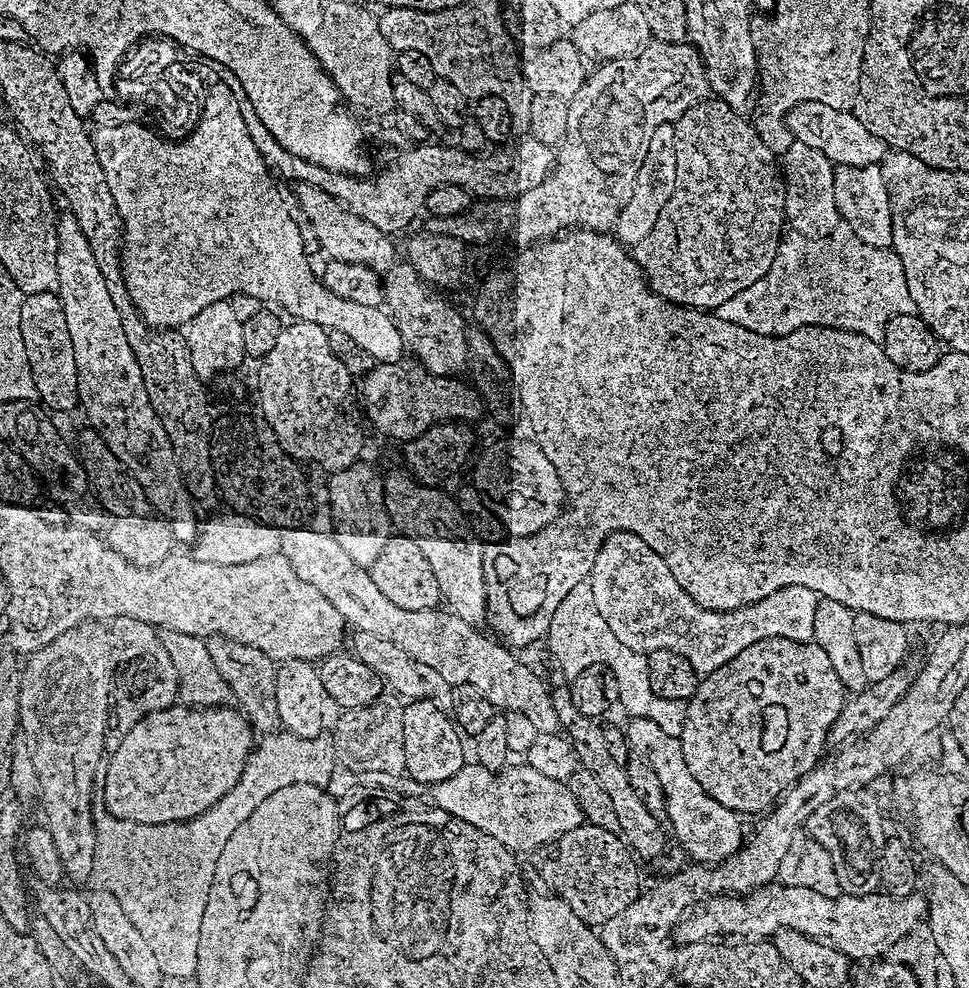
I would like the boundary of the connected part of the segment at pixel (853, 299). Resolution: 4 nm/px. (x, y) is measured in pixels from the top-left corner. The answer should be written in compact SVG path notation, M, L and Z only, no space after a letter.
M840 221L838 226L820 241L808 240L804 234L798 234L792 229L785 231L770 270L758 282L754 282L741 293L734 294L733 298L714 310L714 314L723 321L743 326L756 334L781 336L795 333L806 326L818 325L860 333L870 342L883 341L886 325L892 318L914 313L913 298L910 297L905 270L902 269L901 259L896 252L893 249L864 244L844 221Z

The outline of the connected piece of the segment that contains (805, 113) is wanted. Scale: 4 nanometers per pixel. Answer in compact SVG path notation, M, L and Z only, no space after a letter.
M802 102L788 112L788 134L792 140L806 142L806 146L814 146L814 150L822 150L833 165L845 164L852 167L864 167L871 164L879 165L888 155L890 149L851 112L834 110L834 106L826 106L822 102Z

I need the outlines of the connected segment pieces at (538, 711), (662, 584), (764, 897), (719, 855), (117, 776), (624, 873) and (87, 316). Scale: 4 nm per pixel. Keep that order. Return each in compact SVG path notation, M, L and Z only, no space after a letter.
M310 527L283 529L280 534L280 552L290 562L290 566L298 570L298 578L302 578L302 582L310 582L310 586L314 586L318 594L322 594L334 605L334 610L342 614L345 625L351 626L357 632L374 634L383 641L394 642L403 653L410 654L411 658L418 659L423 665L430 666L436 673L442 674L450 685L474 686L474 690L478 690L482 698L486 698L486 702L492 704L493 709L504 714L510 712L522 714L530 718L530 722L534 722L534 726L538 726L540 732L555 732L560 728L558 714L554 714L554 702L549 685L544 685L543 678L530 665L523 664L516 657L519 655L511 647L497 642L491 635L483 636L477 625L462 622L462 618L458 618L450 610L440 612L439 607L426 610L402 610L402 606L390 602L390 598L386 598L386 594L378 590L371 571L358 566L358 562L354 562L354 558L350 558L350 554L342 550L342 546L331 531L319 532L318 529Z
M612 532L604 539L592 567L590 583L603 621L623 646L643 654L654 650L682 654L701 678L738 658L738 654L742 654L746 646L754 646L754 642L786 638L809 643L814 634L814 610L818 610L821 599L814 590L806 590L806 586L786 586L748 608L727 612L725 616L712 616L712 656L708 656L708 652L704 652L704 624L708 624L704 616L708 616L708 610L698 606L698 602L678 586L678 578L670 574L670 566L666 566L666 562L654 554L652 545L642 542L638 534Z
M773 882L755 892L717 894L705 899L677 920L674 936L681 945L686 945L720 937L772 938L777 932L792 929L831 945L848 956L849 961L872 962L891 953L900 940L914 932L925 919L927 910L927 899L920 894L897 898L877 890L865 896L827 896L818 894L818 890Z
M638 717L627 723L628 747L658 774L665 794L667 823L672 824L671 835L676 835L677 842L693 856L691 859L711 866L739 852L746 840L746 832L744 836L740 829L741 817L733 808L722 806L722 802L710 798L710 794L702 790L702 782L698 782L698 778L690 774L690 766L686 766L679 735L671 736L664 724L652 722L650 718Z
M169 706L161 712L151 712L127 732L120 749L113 756L111 753L107 761L102 796L104 792L107 815L139 824L179 824L181 820L203 815L238 786L254 751L254 729L247 715L232 706L208 709Z
M583 822L576 829L568 830L549 842L539 850L536 857L536 868L540 871L541 878L549 884L547 887L555 895L562 897L566 906L570 906L570 910L574 910L574 914L578 914L578 918L585 920L589 926L602 926L607 920L614 918L614 914L622 914L641 894L637 857L617 833L602 830L602 826Z
M64 210L59 213L56 233L58 234L56 288L62 302L62 314L66 314L68 341L74 342L74 366L78 366L79 407L84 408L87 423L107 442L109 450L124 463L134 479L137 476L148 476L148 468L144 468L144 444L148 444L148 432L160 432L162 422L146 394L146 382L142 378L138 358L134 358L134 350L130 342L126 342L126 334L122 330L122 318L118 314L118 309L114 307L114 298L110 298L106 278L102 278L102 270L98 270L94 250L90 250L90 242L86 240L86 234L82 234L82 226L78 226L70 211Z

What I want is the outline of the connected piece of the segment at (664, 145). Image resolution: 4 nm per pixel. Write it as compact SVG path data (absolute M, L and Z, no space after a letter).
M663 124L654 130L650 138L650 146L646 150L646 158L642 158L642 167L638 170L638 178L634 178L634 194L630 194L630 202L626 202L622 214L618 214L618 222L614 235L621 244L635 246L654 230L658 217L670 202L670 194L674 194L674 178L676 177L676 151L674 150L675 124Z

